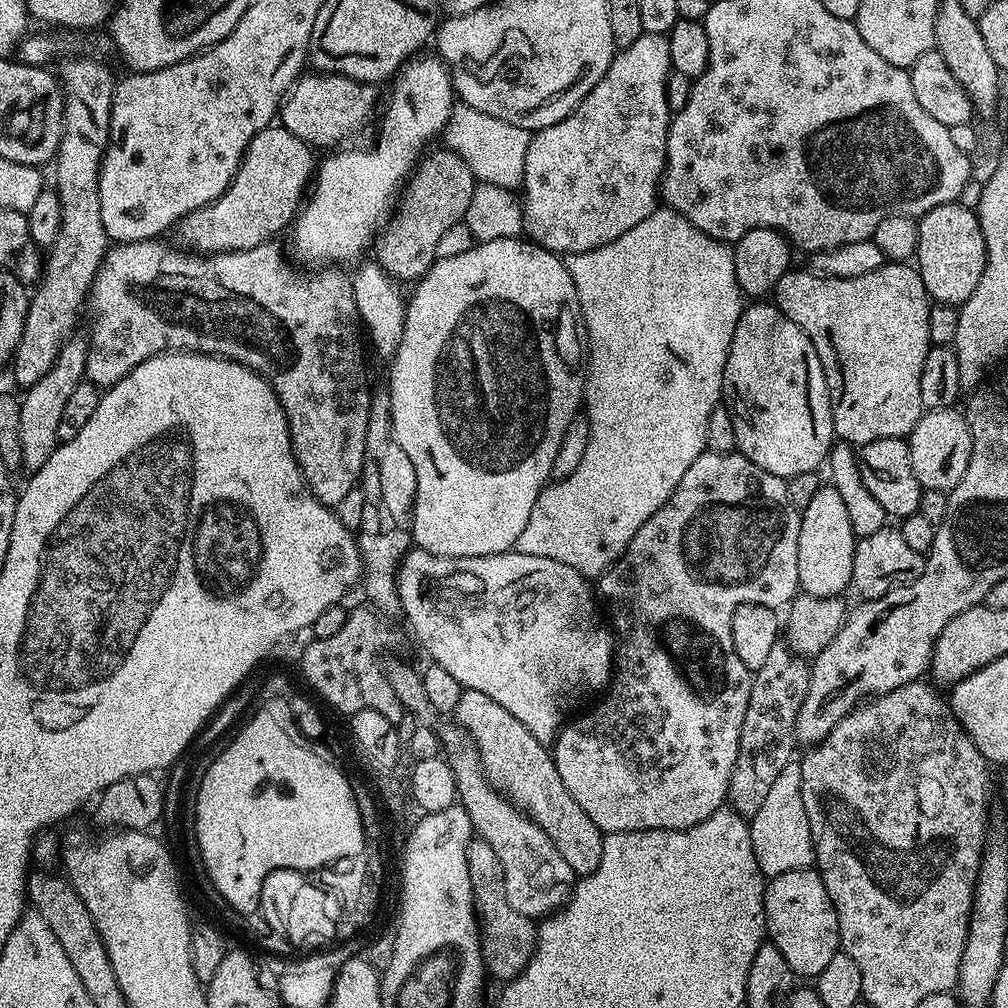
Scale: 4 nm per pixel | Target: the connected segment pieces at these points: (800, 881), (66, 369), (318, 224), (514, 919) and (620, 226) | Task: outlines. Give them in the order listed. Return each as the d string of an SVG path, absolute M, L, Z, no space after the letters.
M815 867L790 869L767 881L764 890L764 926L767 939L778 950L797 977L815 978L826 970L830 958L841 951L838 914L826 894L826 886Z
M73 335L64 341L54 366L50 366L50 370L46 370L46 374L42 374L42 378L38 378L38 382L23 393L18 414L18 442L22 445L22 465L28 468L29 473L46 466L50 454L54 454L58 446L58 422L62 422L62 410L66 410L66 401L70 394L74 394L74 386L85 379L87 353L87 339L83 335Z
M420 54L409 60L391 81L392 93L388 96L384 117L380 120L381 132L376 140L376 148L352 148L349 152L336 150L325 155L328 157L321 164L319 161L314 172L314 187L307 193L290 228L292 248L298 255L309 256L312 260L359 261L365 255L363 252L373 247L377 233L387 225L408 177L421 159L420 148L427 149L428 140L443 133L454 109L452 75L448 73L448 68L439 55L424 55Z
M474 838L466 850L466 860L470 866L470 882L478 905L478 916L482 921L482 947L487 971L491 975L493 972L500 982L510 981L522 974L534 954L537 925L529 917L518 914L518 910L506 902L502 866L490 842Z
M645 32L630 46L612 57L606 74L582 98L582 102L562 122L539 129L526 150L522 207L523 235L533 244L557 254L575 254L606 246L626 230L634 230L642 218L658 207L660 178L664 175L666 138L670 113L666 102L666 82L672 71L667 35Z

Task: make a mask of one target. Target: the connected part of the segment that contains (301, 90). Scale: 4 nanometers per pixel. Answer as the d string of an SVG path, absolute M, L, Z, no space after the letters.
M339 74L301 75L284 97L278 113L279 123L294 138L302 138L313 149L332 150L343 140L356 136L368 124L376 108L377 85L363 84Z

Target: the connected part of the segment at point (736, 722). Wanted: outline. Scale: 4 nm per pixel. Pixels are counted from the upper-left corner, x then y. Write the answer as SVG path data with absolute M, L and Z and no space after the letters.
M706 450L701 456L694 458L694 466L690 466L690 470L686 470L686 474L682 474L682 482L678 482L674 494L670 494L668 501L653 516L646 518L646 522L642 522L638 534L634 534L634 538L626 546L624 553L613 562L612 567L603 576L599 577L599 599L603 603L604 600L608 603L608 612L612 615L612 624L610 623L611 631L614 633L614 671L612 679L603 693L602 699L604 701L593 712L588 712L585 716L578 717L577 720L569 719L561 727L558 735L556 735L550 751L554 762L558 766L558 775L561 776L566 790L570 790L570 795L574 798L574 802L578 802L578 806L582 806L582 810L586 810L586 818L590 818L590 822L594 822L594 826L598 826L601 832L607 834L610 832L645 832L646 830L686 830L690 826L698 826L698 822L710 818L710 814L714 814L720 808L725 807L728 798L728 787L730 786L730 774L734 770L734 762L738 758L738 738L742 734L742 718L746 718L746 706L750 698L750 690L752 689L752 676L748 668L742 666L742 658L738 658L738 654L734 654L734 638L730 638L730 618L734 614L734 610L738 610L738 606L743 604L761 604L762 606L770 606L780 610L792 603L792 599L796 597L800 587L798 582L800 513L801 509L790 506L790 498L786 495L785 477L770 474L770 470L762 470L762 466L750 462L745 456L741 456L739 451L709 452Z

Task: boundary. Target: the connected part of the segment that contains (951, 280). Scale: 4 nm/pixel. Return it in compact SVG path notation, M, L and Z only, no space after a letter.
M964 202L934 206L918 220L918 246L914 266L920 272L929 297L937 304L961 306L977 289L978 278L987 264L986 242L983 241L977 213Z

